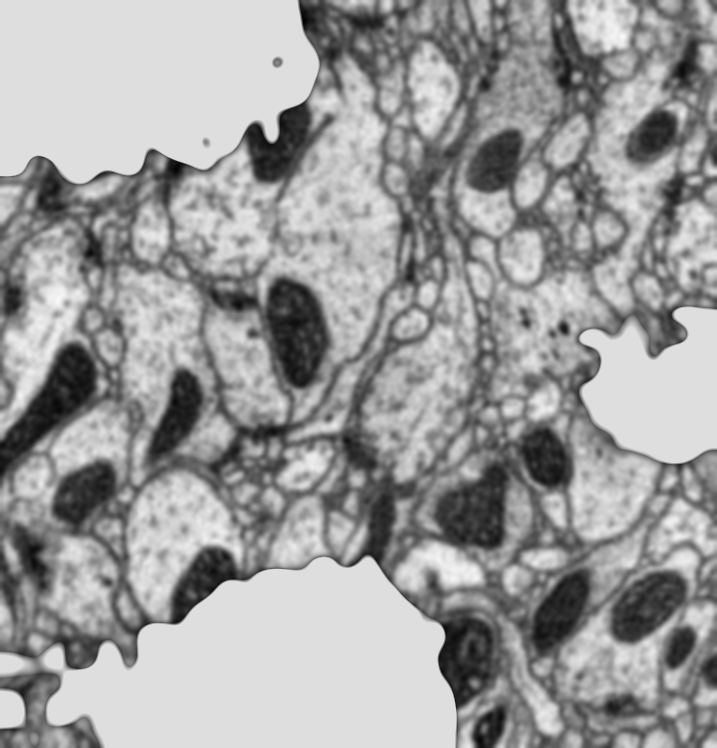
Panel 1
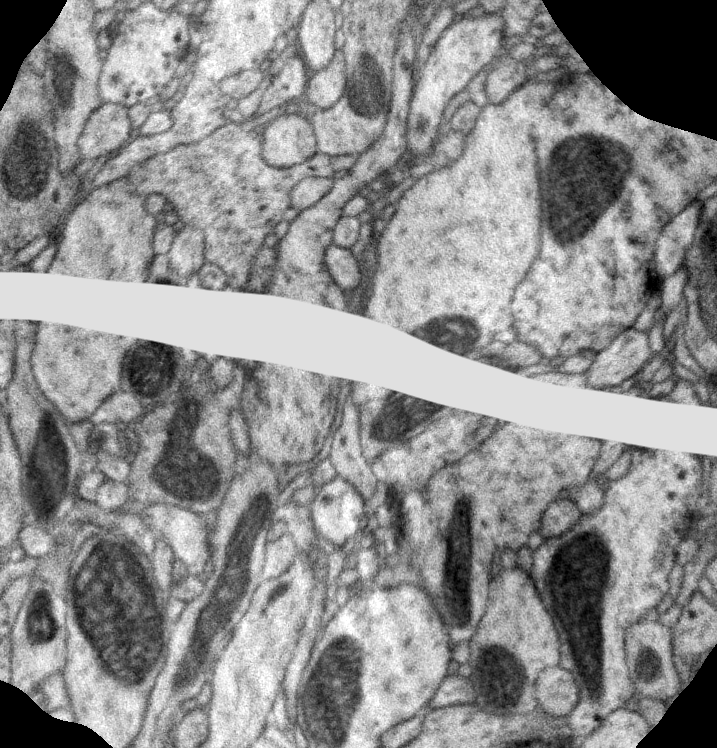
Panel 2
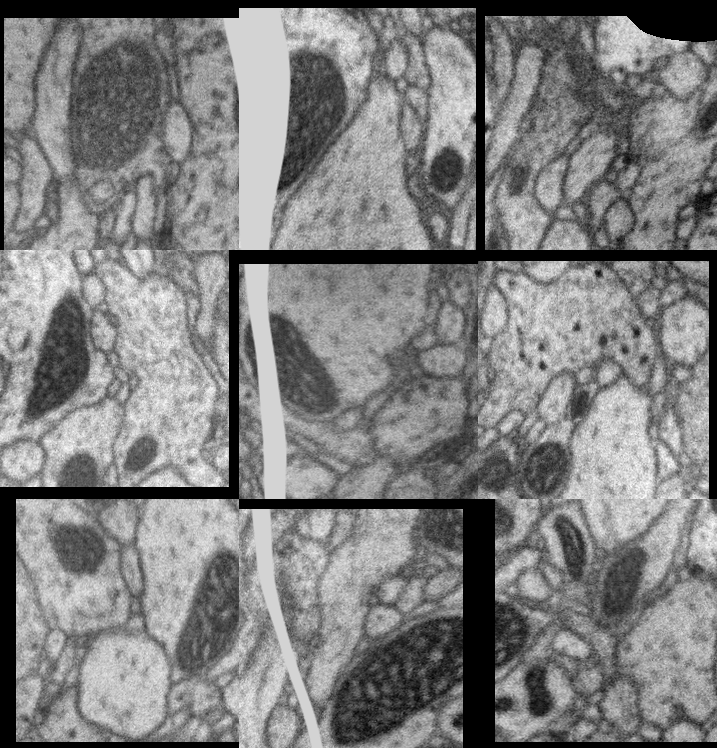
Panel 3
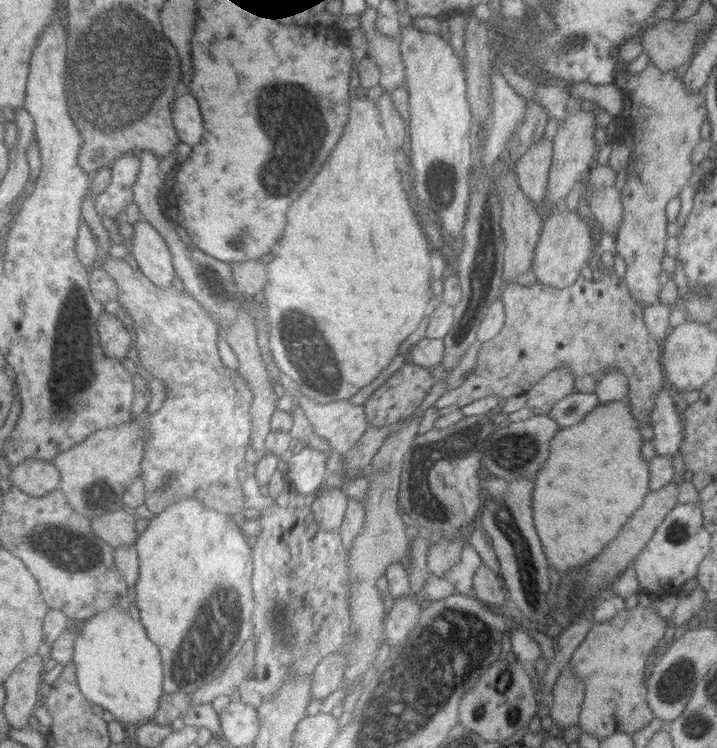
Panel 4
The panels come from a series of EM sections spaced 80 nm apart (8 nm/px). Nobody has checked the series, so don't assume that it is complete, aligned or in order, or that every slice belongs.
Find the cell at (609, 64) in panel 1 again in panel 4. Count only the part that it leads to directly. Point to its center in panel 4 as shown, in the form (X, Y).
(670, 44)

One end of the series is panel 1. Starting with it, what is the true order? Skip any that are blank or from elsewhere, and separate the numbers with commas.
1, 2, 3, 4

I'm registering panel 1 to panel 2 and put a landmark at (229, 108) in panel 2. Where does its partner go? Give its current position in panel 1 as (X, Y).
(597, 250)

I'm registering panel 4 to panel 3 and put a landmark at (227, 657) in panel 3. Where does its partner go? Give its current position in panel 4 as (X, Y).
(217, 680)

